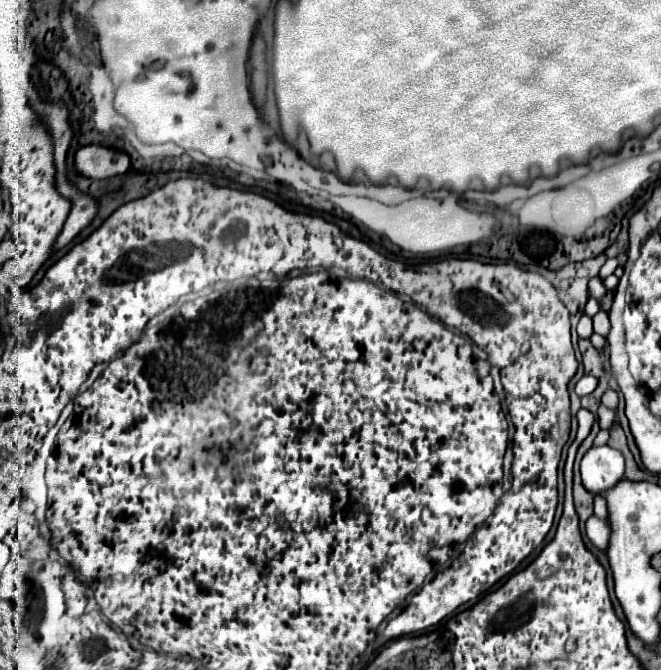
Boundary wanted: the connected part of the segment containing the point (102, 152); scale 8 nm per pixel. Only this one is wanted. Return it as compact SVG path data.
M87 145L75 153L75 169L89 179L109 179L129 169L129 155L99 145Z

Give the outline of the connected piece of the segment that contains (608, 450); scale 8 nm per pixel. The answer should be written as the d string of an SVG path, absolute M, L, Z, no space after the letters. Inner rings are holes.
M591 447L581 459L583 485L591 493L603 493L625 477L625 457L613 447Z

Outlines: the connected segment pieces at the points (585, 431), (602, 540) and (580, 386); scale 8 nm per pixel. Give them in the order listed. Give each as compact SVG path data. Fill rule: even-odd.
M581 409L581 411L577 413L577 421L579 421L579 431L577 431L577 437L575 437L575 441L573 441L571 449L569 449L569 455L575 455L575 451L577 451L577 447L581 445L581 441L589 435L591 425L593 425L593 415L591 415L589 411Z
M589 517L587 519L587 537L591 539L591 543L601 549L607 551L609 549L609 539L611 539L611 521L607 519L599 519L599 517Z
M585 375L585 377L581 377L581 379L577 381L577 385L575 385L575 393L577 393L579 397L583 397L583 395L589 395L595 387L597 387L597 379Z

